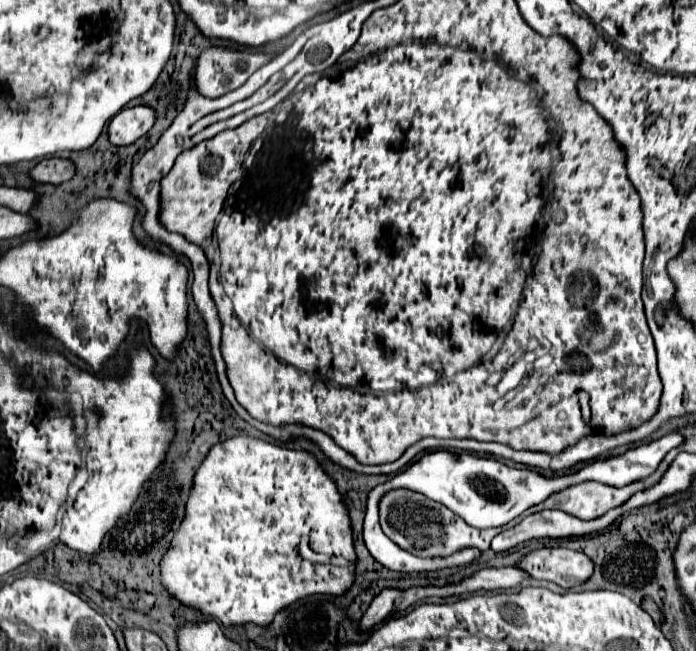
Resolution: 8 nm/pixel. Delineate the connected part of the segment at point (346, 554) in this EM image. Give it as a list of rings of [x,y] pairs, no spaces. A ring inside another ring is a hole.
[[[235,436],[227,442],[221,442],[219,446],[213,446],[211,452],[207,454],[203,466],[197,470],[195,486],[193,486],[191,498],[187,502],[185,520],[177,528],[175,538],[171,542],[171,550],[163,556],[163,562],[161,562],[161,580],[163,580],[163,586],[167,590],[171,590],[171,594],[175,594],[177,600],[181,600],[183,604],[191,604],[191,606],[199,608],[203,614],[219,618],[227,626],[245,624],[245,622],[255,622],[259,626],[267,626],[267,624],[271,624],[273,616],[281,608],[293,604],[299,598],[305,598],[305,596],[311,596],[311,594],[343,594],[353,582],[353,566],[355,566],[355,550],[353,550],[353,536],[351,536],[347,508],[341,502],[341,496],[337,492],[335,482],[321,470],[317,460],[311,454],[301,452],[301,450],[279,448],[275,444],[269,444],[265,440],[257,440],[257,438],[251,438],[251,436]],[[301,536],[309,538],[309,546],[311,546],[313,552],[325,554],[329,558],[335,556],[335,560],[339,560],[339,562],[337,564],[331,564],[331,562],[329,564],[319,564],[319,562],[311,562],[311,560],[303,558],[301,552],[299,552]]]

